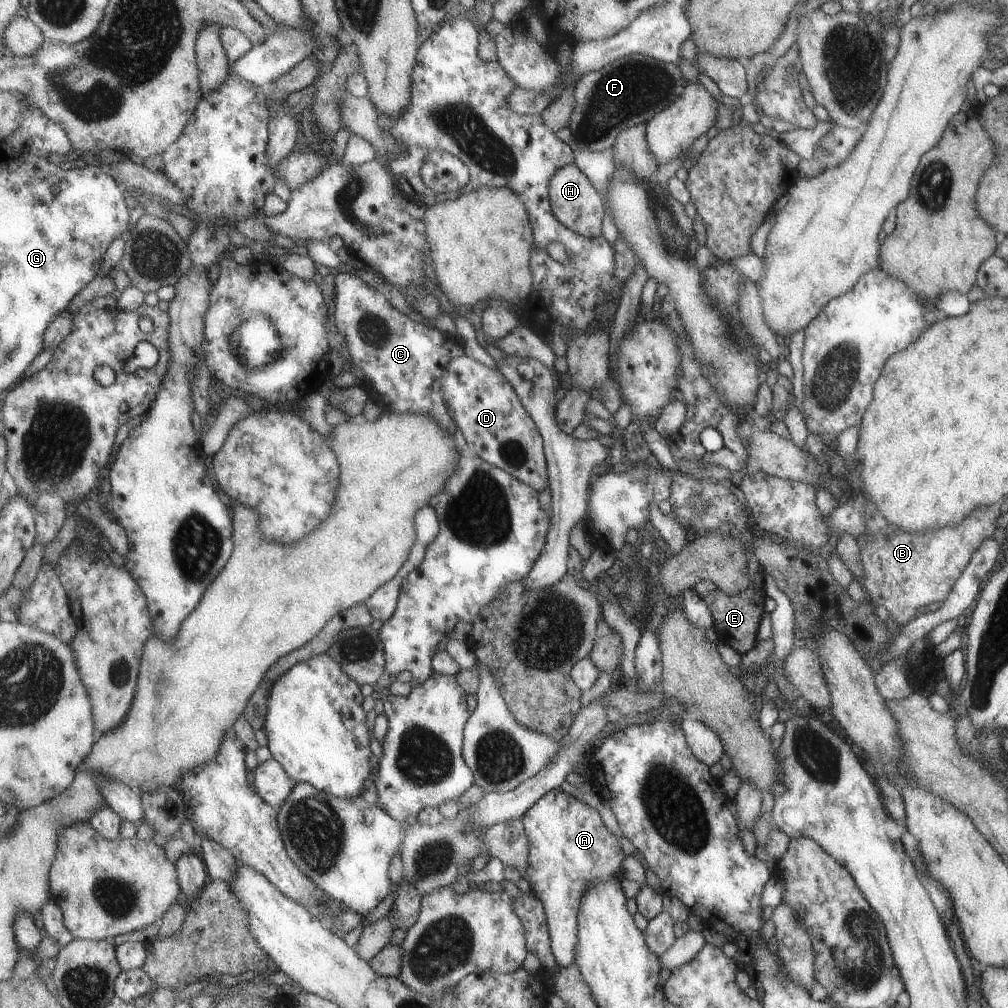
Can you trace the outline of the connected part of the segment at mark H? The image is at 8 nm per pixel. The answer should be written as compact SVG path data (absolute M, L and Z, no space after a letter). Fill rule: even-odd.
M572 162L555 172L548 184L549 200L556 219L569 230L593 238L601 235L604 218L604 201L592 184Z

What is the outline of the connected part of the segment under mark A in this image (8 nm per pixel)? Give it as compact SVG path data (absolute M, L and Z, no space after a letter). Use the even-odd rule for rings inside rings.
M559 787L541 795L520 818L528 844L528 867L521 874L542 904L550 949L559 968L573 962L576 954L576 916L587 883L618 874L623 852L615 836L607 832L599 814L563 794Z

